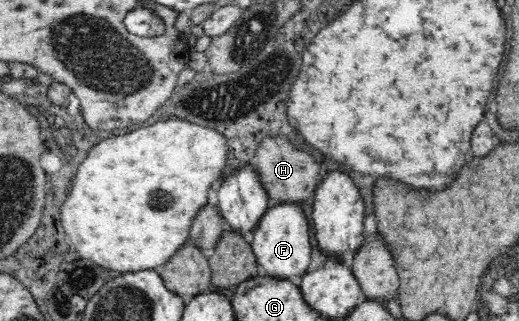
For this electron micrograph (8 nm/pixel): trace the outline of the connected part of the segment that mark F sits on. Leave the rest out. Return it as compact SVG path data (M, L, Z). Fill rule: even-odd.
M293 202L271 203L258 226L252 230L249 238L251 249L257 263L266 271L267 276L290 280L294 276L304 276L310 264L310 226L300 204Z

